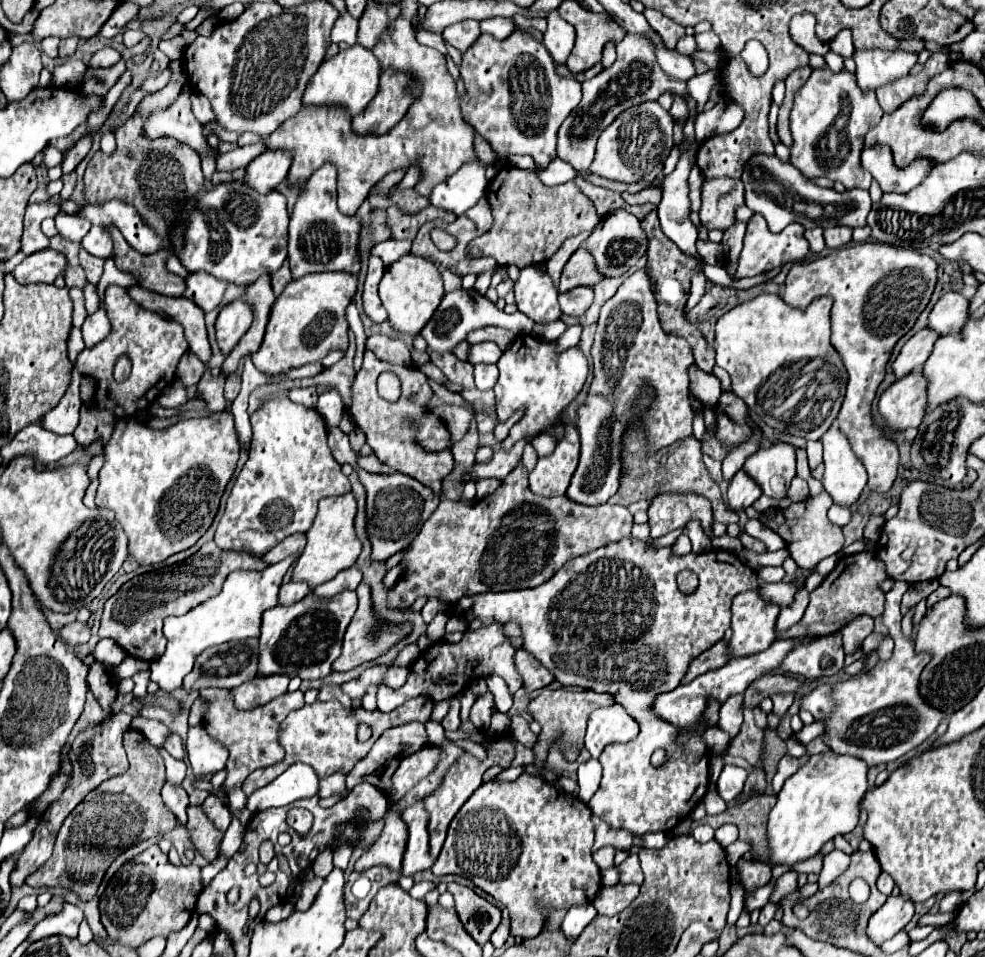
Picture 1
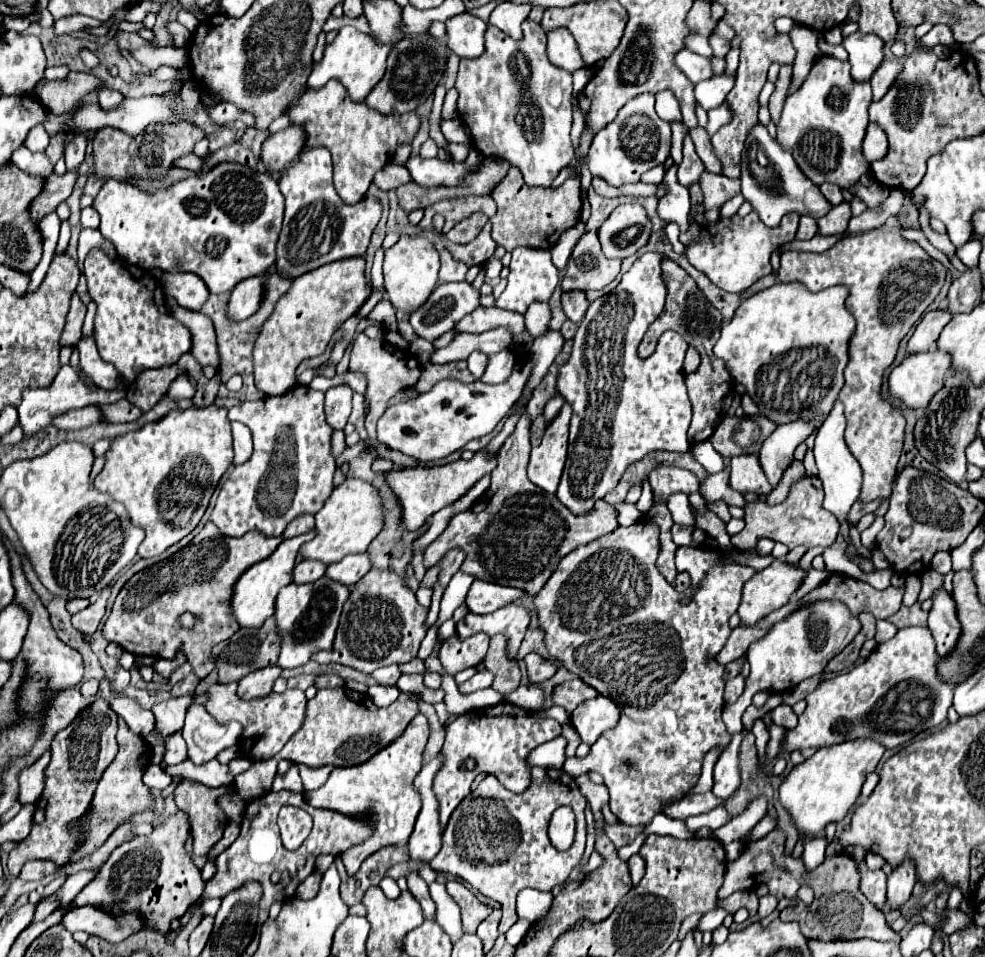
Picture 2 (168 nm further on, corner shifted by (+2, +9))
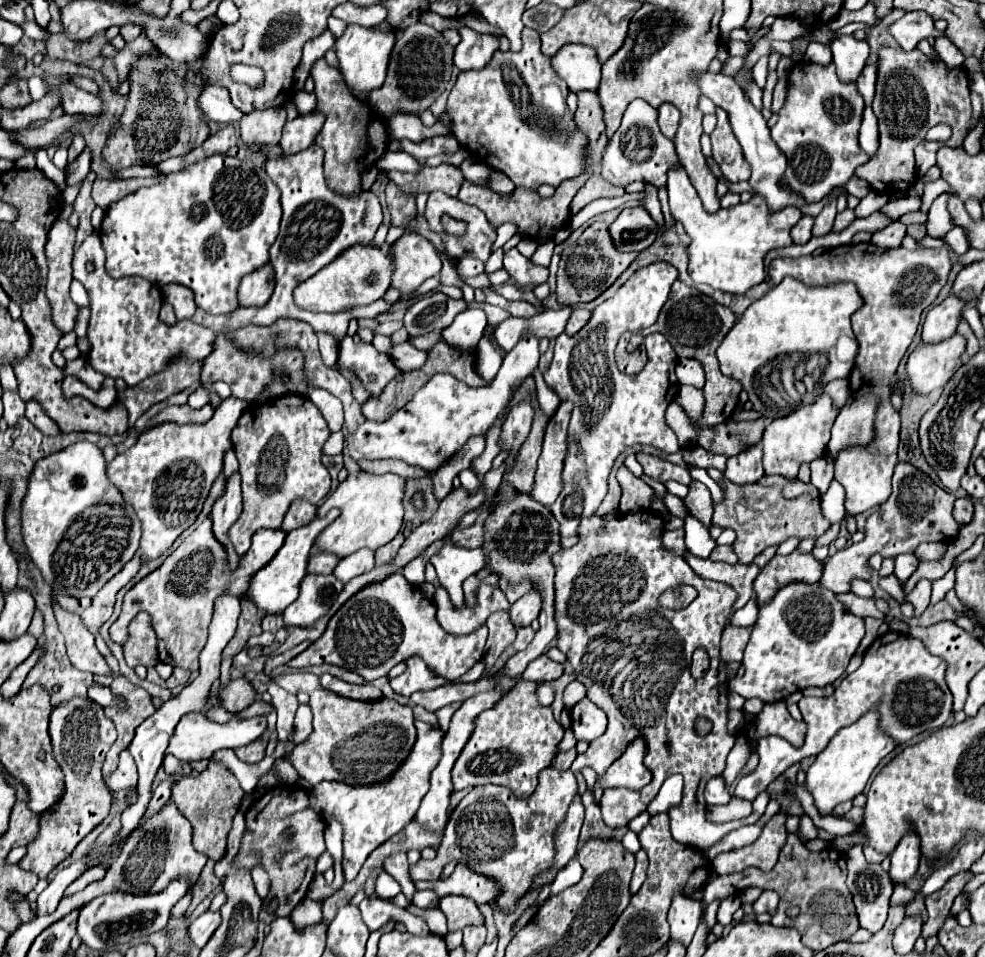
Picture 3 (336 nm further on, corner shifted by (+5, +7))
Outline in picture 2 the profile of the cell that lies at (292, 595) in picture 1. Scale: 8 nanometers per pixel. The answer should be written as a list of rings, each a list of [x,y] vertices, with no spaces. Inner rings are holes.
[[[302,560],[302,562],[296,564],[296,568],[294,568],[294,582],[296,582],[296,584],[314,582],[314,580],[322,578],[324,572],[326,572],[326,564],[316,562],[316,560]]]

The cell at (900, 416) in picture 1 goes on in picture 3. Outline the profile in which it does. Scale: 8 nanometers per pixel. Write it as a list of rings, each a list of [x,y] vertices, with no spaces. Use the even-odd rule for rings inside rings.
[[[953,334],[939,344],[919,344],[907,360],[907,376],[911,388],[917,394],[929,394],[943,388],[953,372],[961,366],[961,354],[965,352],[965,338]]]

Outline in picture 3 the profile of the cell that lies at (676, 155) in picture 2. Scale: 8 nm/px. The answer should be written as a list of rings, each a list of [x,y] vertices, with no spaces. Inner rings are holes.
[[[679,164],[669,168],[669,208],[673,220],[679,220],[691,238],[687,246],[689,254],[689,276],[693,282],[709,284],[715,290],[729,294],[745,294],[751,286],[765,280],[763,258],[771,248],[781,248],[791,244],[789,230],[801,218],[799,208],[783,208],[777,214],[769,214],[765,200],[753,194],[747,204],[737,204],[729,210],[719,208],[717,212],[705,212],[697,190],[693,188],[689,174]]]

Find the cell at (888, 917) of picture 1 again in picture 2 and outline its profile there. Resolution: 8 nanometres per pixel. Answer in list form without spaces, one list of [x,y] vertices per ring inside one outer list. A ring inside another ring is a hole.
[[[906,858],[888,876],[888,902],[886,902],[886,908],[888,910],[902,908],[902,904],[910,898],[914,884],[916,884],[916,864],[912,864],[912,858]]]

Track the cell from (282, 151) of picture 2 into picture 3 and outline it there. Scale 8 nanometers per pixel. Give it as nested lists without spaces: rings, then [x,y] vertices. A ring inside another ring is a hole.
[[[305,114],[287,122],[283,128],[281,142],[279,142],[283,154],[297,154],[309,148],[323,126],[323,120],[325,118],[321,114]]]

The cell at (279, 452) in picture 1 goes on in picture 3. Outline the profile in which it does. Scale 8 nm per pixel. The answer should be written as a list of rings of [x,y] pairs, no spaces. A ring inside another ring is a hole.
[[[287,394],[279,398],[271,398],[265,404],[251,404],[239,418],[237,426],[233,428],[233,450],[239,460],[239,472],[243,478],[243,512],[235,520],[235,524],[229,528],[229,540],[239,556],[243,556],[249,550],[251,536],[259,528],[271,528],[277,530],[281,528],[283,516],[287,514],[289,506],[293,500],[309,500],[311,504],[319,504],[329,488],[331,488],[331,476],[329,470],[323,466],[321,456],[323,456],[323,444],[329,440],[331,430],[319,412],[319,408],[301,394]],[[291,400],[301,400],[299,406],[295,406]]]

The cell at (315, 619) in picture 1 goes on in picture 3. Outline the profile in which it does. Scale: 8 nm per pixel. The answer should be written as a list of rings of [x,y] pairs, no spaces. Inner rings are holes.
[[[305,576],[299,586],[299,596],[283,610],[283,620],[287,626],[313,628],[331,606],[335,604],[343,584],[333,576]]]

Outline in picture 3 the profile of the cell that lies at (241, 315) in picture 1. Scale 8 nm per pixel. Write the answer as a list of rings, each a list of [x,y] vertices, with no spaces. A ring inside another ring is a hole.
[[[265,264],[265,268],[259,268],[241,280],[239,304],[243,308],[249,306],[261,308],[263,304],[267,304],[271,292],[273,292],[273,266]]]

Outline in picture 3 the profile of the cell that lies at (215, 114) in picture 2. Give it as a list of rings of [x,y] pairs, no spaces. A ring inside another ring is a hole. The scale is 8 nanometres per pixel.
[[[285,108],[253,110],[243,114],[239,126],[243,132],[243,142],[249,146],[277,144],[281,140],[281,130],[285,124]]]

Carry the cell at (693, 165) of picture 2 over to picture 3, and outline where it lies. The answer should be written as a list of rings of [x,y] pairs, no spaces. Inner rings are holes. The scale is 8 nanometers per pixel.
[[[661,104],[657,108],[659,112],[659,128],[667,138],[675,138],[677,134],[677,126],[679,126],[679,112],[673,104]]]

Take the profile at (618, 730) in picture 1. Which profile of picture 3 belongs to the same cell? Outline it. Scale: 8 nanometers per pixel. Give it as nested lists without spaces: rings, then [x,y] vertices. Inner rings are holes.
[[[583,698],[571,708],[571,730],[577,740],[591,742],[597,736],[601,736],[605,728],[607,728],[605,712],[599,706],[595,706],[589,698]]]

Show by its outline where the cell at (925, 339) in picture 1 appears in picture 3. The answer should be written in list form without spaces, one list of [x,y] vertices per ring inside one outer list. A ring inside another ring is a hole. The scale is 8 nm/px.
[[[951,296],[951,298],[945,298],[941,304],[937,304],[935,308],[931,308],[925,316],[921,342],[937,344],[953,336],[957,330],[957,322],[963,314],[963,306],[965,306],[963,300],[959,300],[957,296]]]

